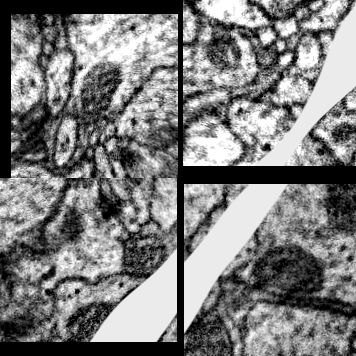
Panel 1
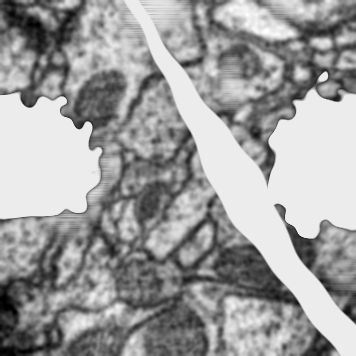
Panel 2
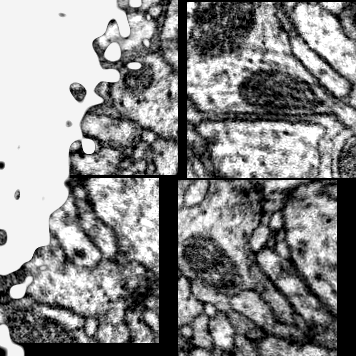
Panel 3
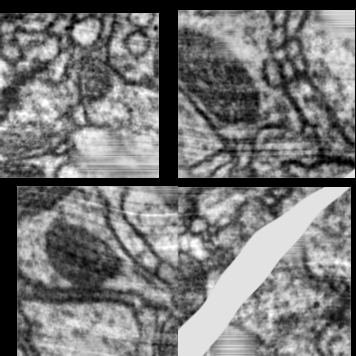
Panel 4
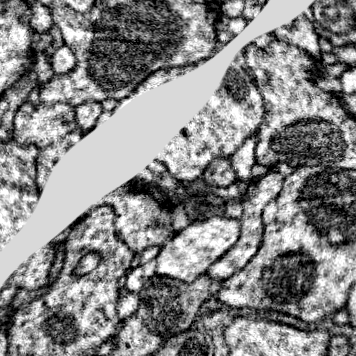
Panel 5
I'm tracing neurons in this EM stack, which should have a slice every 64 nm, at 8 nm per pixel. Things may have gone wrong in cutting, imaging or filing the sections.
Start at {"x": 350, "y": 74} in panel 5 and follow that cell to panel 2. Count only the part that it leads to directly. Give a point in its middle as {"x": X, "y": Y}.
{"x": 351, "y": 60}

